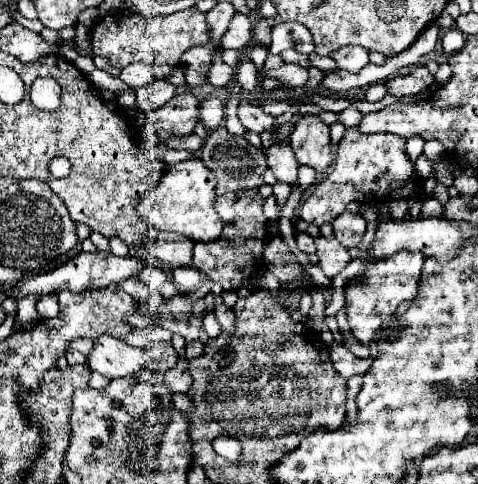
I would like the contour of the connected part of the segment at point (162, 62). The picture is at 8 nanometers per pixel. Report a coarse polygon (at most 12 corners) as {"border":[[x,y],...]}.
{"border":[[197,8],[151,20],[127,10],[91,34],[117,70],[151,64],[164,79],[191,46],[207,44]]}

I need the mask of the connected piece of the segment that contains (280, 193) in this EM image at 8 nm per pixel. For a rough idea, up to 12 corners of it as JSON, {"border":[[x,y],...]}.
{"border":[[283,182],[273,185],[280,214],[291,192]]}

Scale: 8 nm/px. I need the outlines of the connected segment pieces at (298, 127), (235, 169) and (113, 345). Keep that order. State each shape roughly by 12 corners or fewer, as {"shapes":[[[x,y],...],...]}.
{"shapes":[[[305,116],[291,132],[301,166],[323,174],[333,164],[329,126]],[[225,126],[201,160],[217,174],[217,196],[265,184],[263,148]],[[103,334],[87,356],[93,372],[123,378],[147,364],[147,352]]]}

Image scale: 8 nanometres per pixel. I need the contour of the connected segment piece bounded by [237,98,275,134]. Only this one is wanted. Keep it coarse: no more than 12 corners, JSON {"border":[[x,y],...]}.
{"border":[[247,98],[239,102],[237,116],[249,132],[271,130],[273,116]]}

